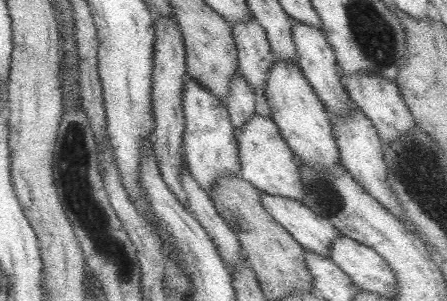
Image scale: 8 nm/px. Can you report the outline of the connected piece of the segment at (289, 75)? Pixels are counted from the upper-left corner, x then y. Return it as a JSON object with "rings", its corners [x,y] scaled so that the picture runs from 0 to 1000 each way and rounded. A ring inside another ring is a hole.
{"rings":[[[609,203],[588,282],[588,319],[600,346],[602,389],[622,425],[629,458],[667,535],[696,558],[745,558],[756,542],[752,472],[740,399],[727,349],[700,306],[694,279],[660,209]]]}

